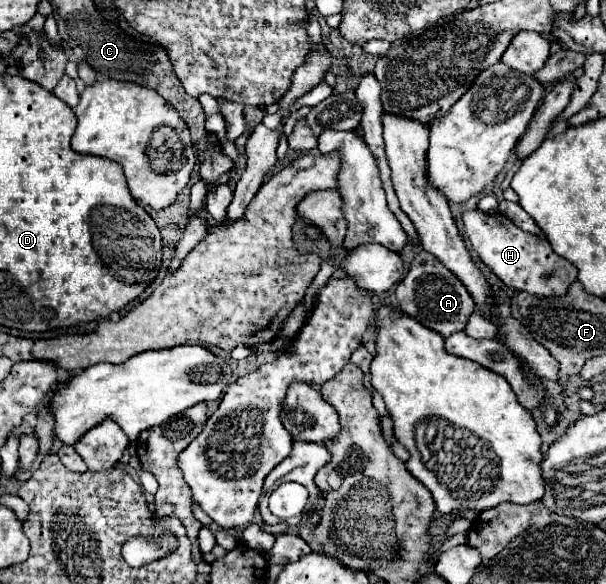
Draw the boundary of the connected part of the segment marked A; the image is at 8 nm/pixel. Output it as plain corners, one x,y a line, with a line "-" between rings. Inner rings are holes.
420,251
414,257
408,275
396,287
396,299
400,303
400,313
416,319
442,337
450,337
452,333
462,331
466,327
466,319
470,317
470,313
474,313
474,301
470,299
466,287
428,251

